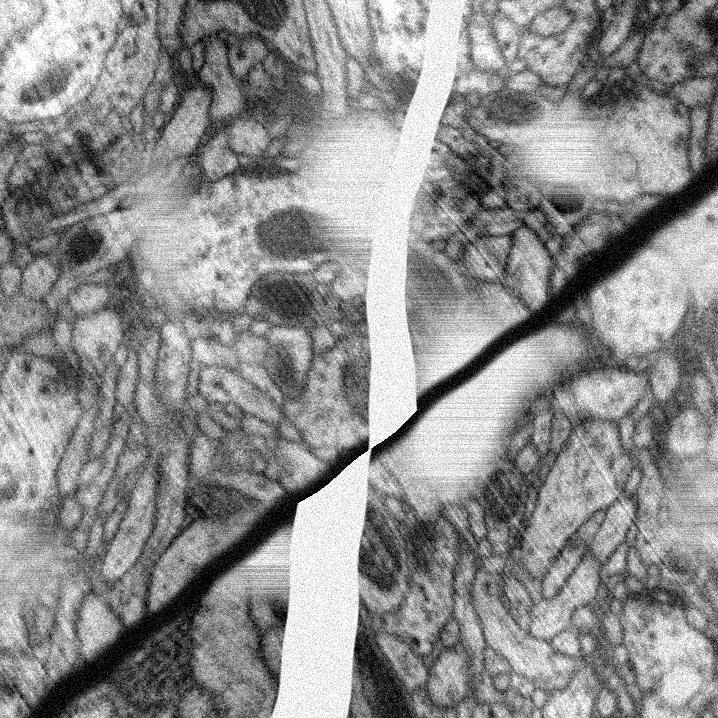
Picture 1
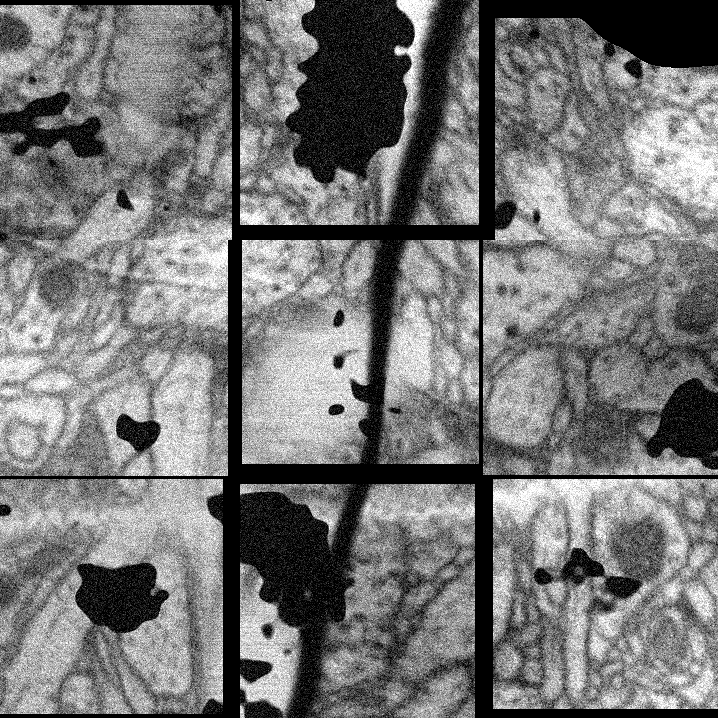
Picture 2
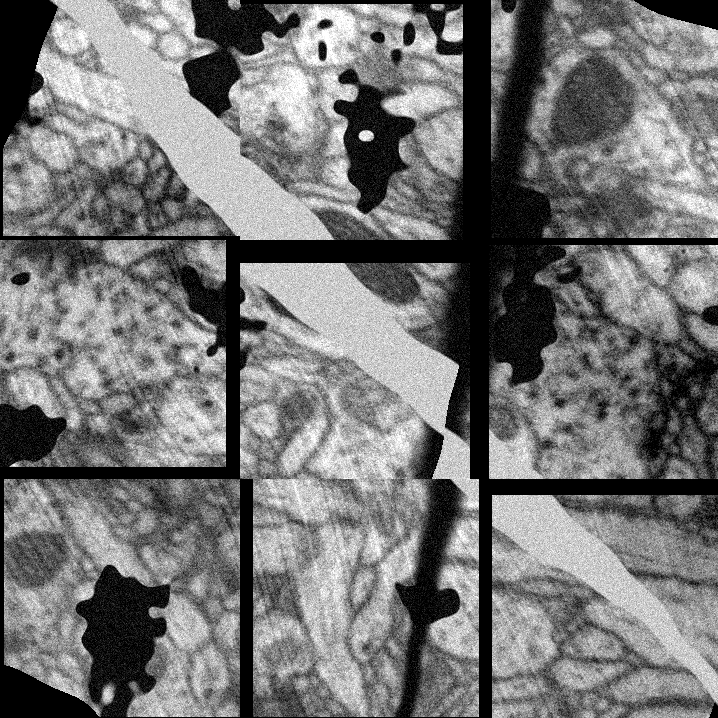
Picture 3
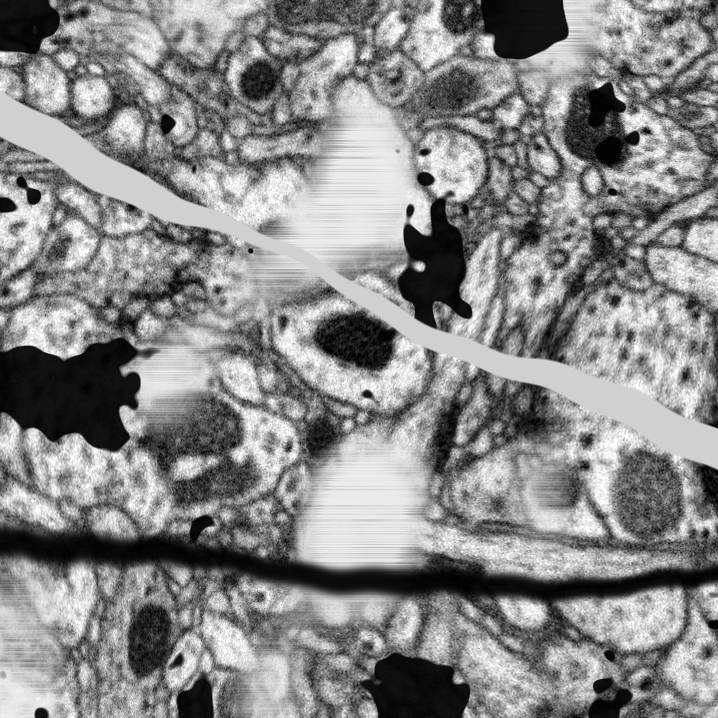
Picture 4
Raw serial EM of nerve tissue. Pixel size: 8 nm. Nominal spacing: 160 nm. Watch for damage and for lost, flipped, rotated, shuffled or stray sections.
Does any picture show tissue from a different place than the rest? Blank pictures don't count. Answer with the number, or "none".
none

